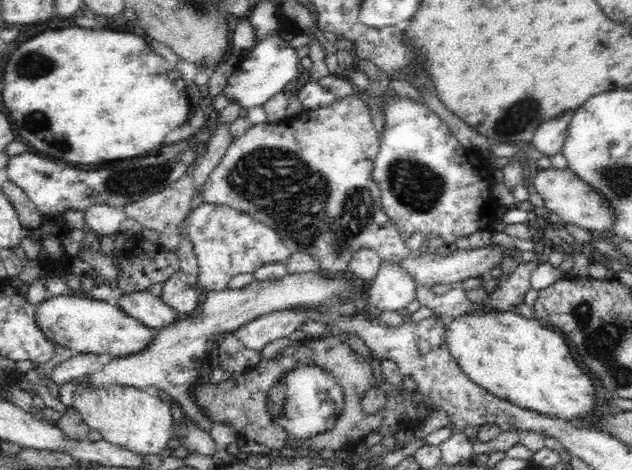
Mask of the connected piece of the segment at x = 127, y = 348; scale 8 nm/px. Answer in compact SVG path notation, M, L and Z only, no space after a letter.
M68 292L66 296L47 297L35 307L44 338L55 347L63 346L76 354L93 353L98 356L106 353L116 359L140 355L155 343L159 335L159 331L150 331L139 319L124 313L117 305L92 300L87 294Z

